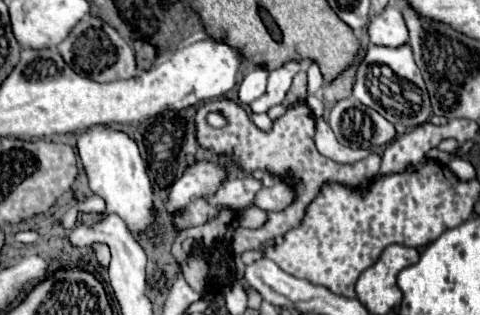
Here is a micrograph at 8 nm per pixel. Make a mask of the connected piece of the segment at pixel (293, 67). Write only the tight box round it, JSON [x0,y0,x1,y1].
[250,61,300,113]

